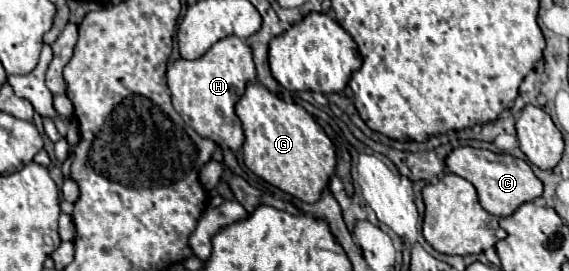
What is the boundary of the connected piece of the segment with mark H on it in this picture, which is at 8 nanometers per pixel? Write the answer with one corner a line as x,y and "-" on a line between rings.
230,35
212,45
200,59
178,59
170,63
166,79
172,93
174,109
198,135
212,139
220,147
228,147
232,151
238,151
242,147
244,133
240,127
240,119
234,113
234,105
242,97
246,83
256,79
256,67
250,47
242,39

